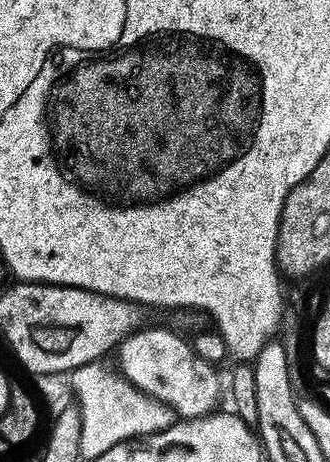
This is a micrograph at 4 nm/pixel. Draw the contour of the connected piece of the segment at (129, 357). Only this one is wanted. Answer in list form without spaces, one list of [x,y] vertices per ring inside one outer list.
[[[147,327],[127,335],[116,348],[118,367],[123,379],[136,390],[150,396],[159,404],[174,407],[175,416],[185,419],[200,419],[219,406],[218,375],[215,364],[204,361],[174,331],[166,327]]]

